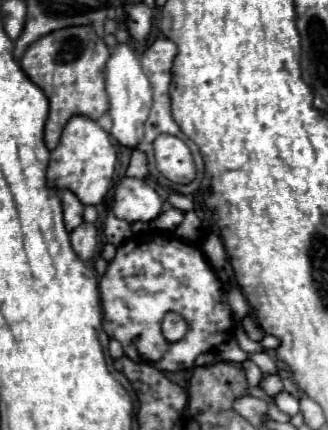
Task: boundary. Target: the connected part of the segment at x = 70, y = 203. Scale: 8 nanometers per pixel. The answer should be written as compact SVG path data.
M62 189L60 191L60 199L62 199L62 207L64 207L64 223L66 223L66 229L72 231L72 229L76 229L82 223L84 203L70 189Z

